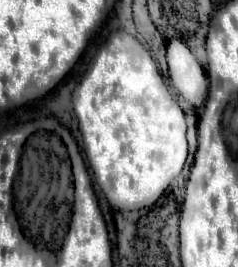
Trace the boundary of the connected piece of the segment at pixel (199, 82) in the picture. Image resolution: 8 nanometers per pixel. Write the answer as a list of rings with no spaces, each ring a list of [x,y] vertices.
[[[171,39],[167,43],[167,65],[171,87],[187,103],[201,107],[207,99],[207,75],[183,41]]]

